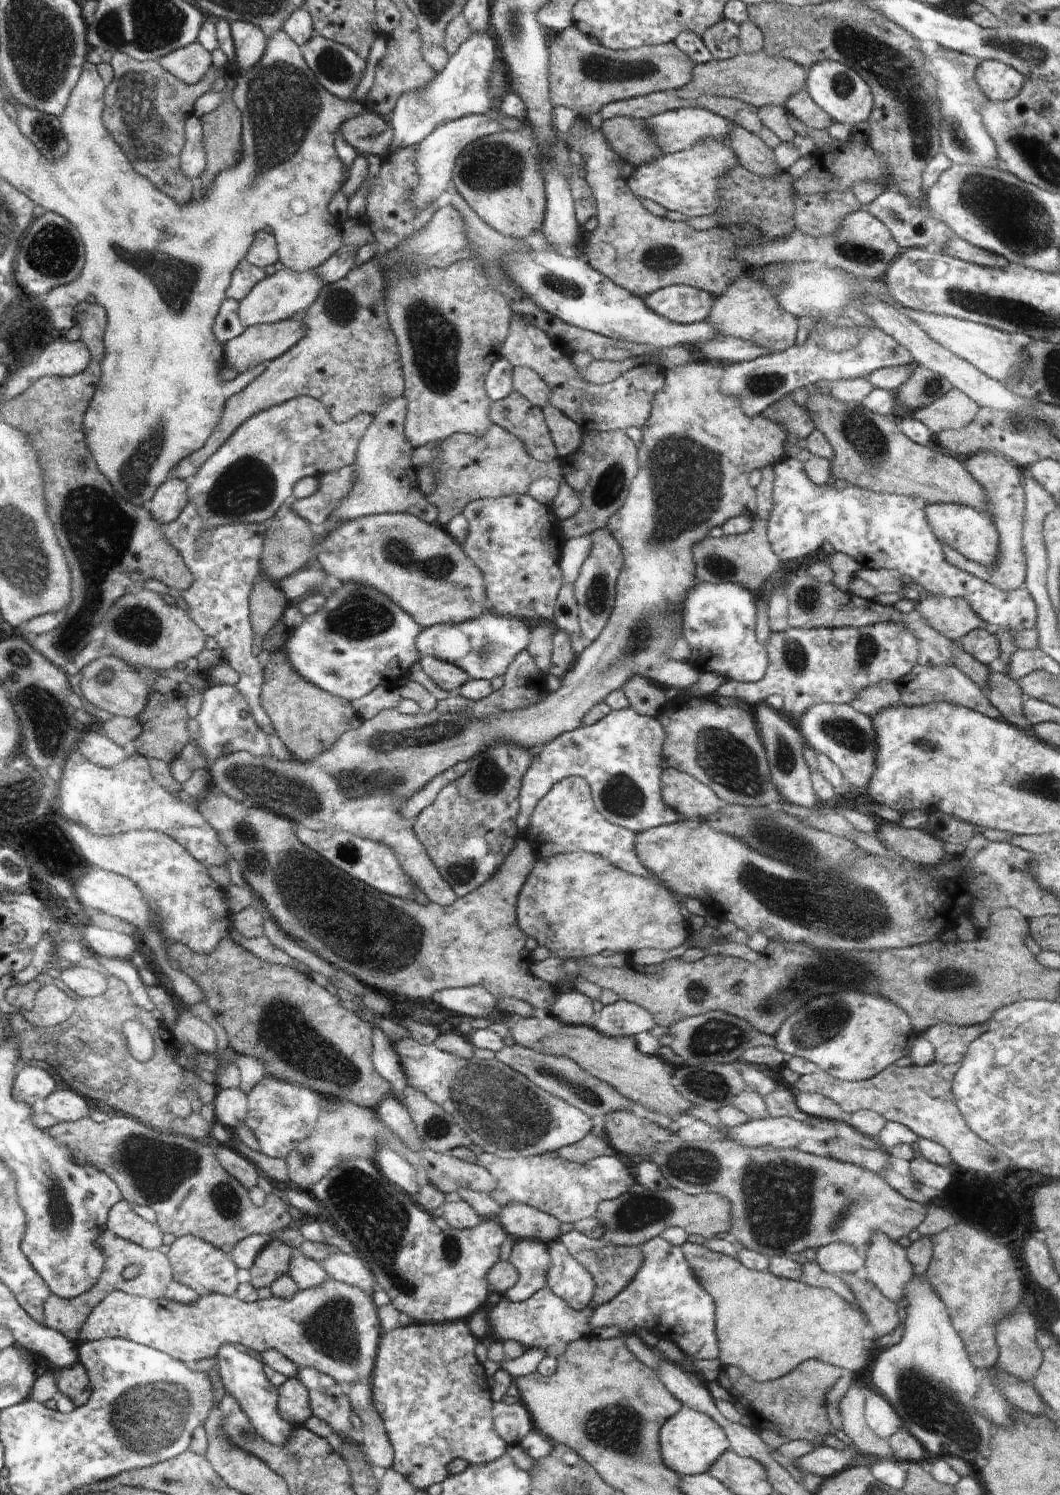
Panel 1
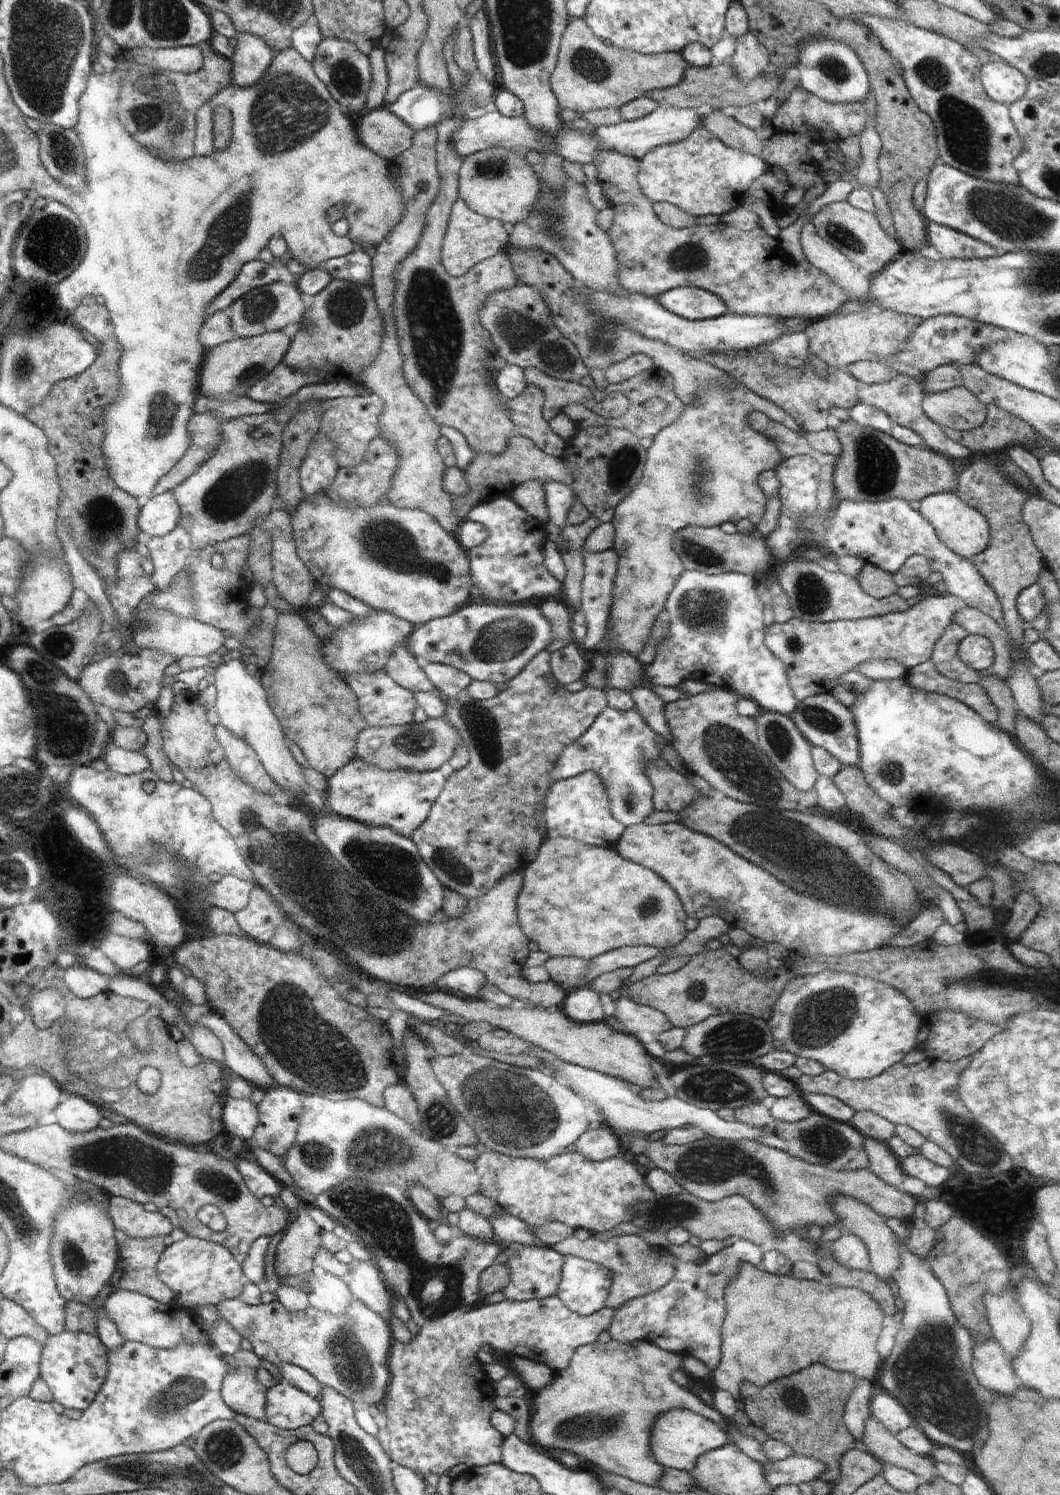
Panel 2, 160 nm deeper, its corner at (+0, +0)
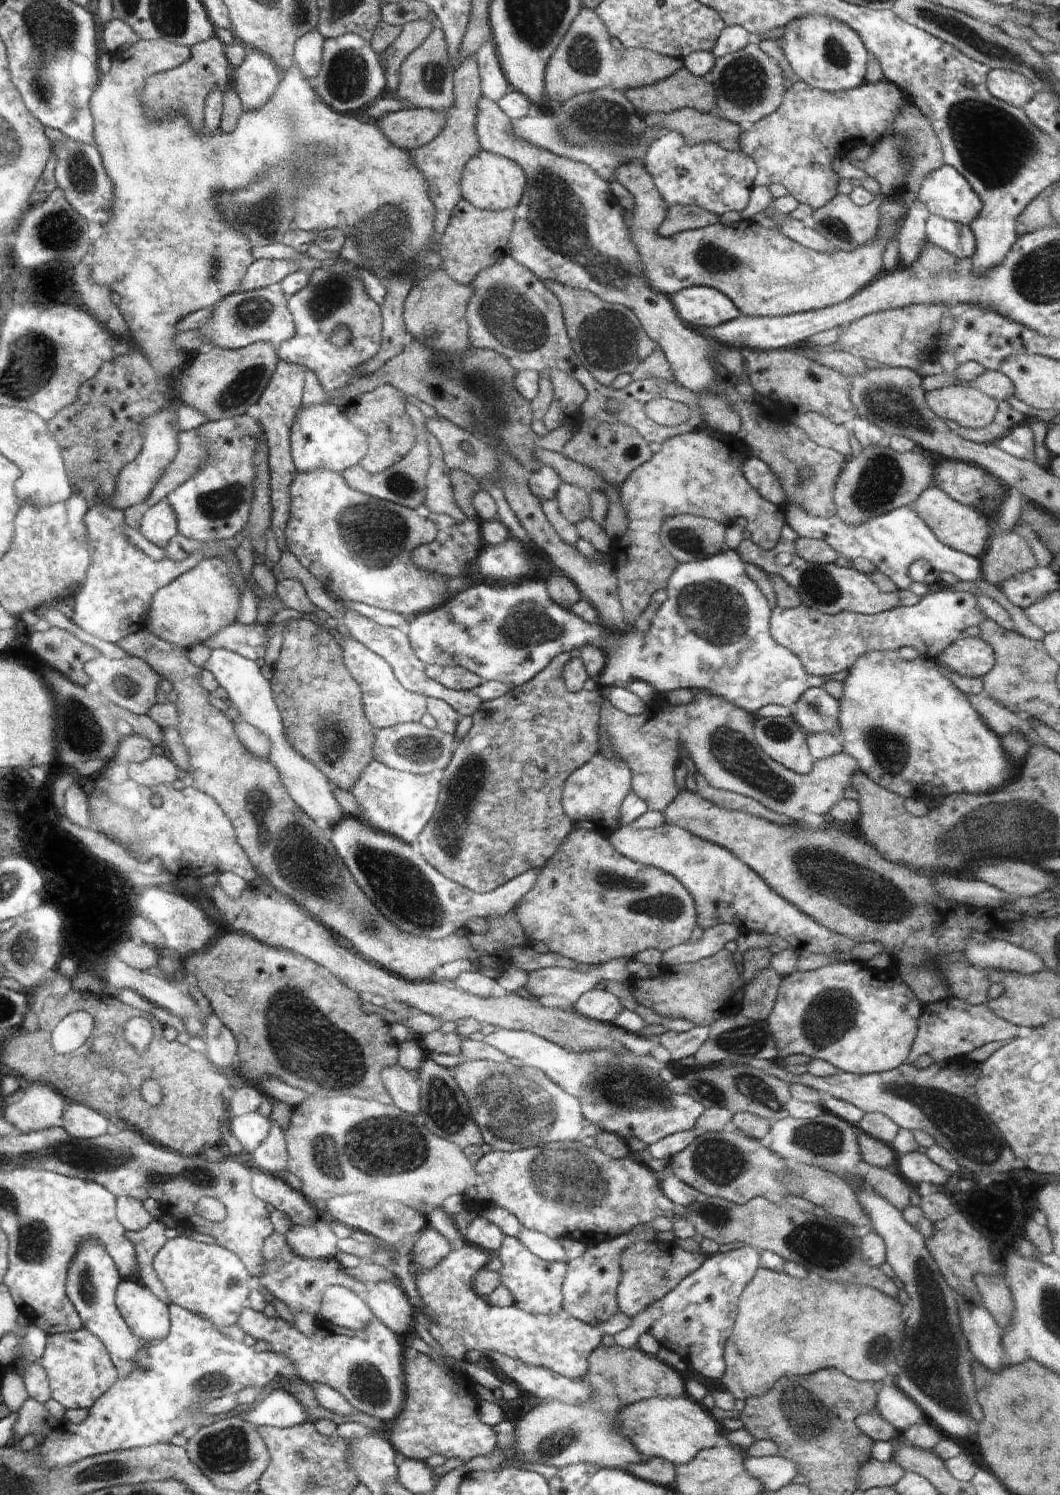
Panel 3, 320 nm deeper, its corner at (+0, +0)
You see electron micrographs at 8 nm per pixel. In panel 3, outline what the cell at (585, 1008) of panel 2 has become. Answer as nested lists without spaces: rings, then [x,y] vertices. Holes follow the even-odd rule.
[[[592,988],[574,1004],[576,1012],[603,1023],[612,1023],[624,1009],[620,999],[606,989]]]

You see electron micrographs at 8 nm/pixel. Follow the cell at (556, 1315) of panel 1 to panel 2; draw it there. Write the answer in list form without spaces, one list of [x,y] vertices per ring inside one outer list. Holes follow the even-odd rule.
[[[346,1180],[346,1184],[340,1184],[330,1191],[326,1191],[322,1195],[318,1195],[314,1204],[323,1210],[329,1217],[331,1217],[335,1224],[340,1224],[350,1228],[351,1232],[354,1233],[358,1238],[362,1238],[366,1242],[366,1248],[376,1256],[378,1260],[378,1270],[385,1282],[387,1288],[394,1294],[395,1297],[402,1296],[406,1300],[408,1308],[410,1308],[411,1317],[416,1317],[416,1320],[420,1321],[420,1332],[418,1336],[414,1336],[407,1343],[395,1342],[394,1346],[391,1348],[391,1354],[389,1356],[389,1368],[392,1372],[392,1380],[390,1384],[390,1396],[384,1396],[386,1398],[386,1404],[384,1402],[381,1404],[385,1410],[388,1424],[387,1429],[390,1435],[390,1448],[388,1450],[389,1456],[392,1458],[392,1463],[401,1464],[402,1466],[411,1468],[414,1472],[417,1472],[422,1477],[426,1477],[430,1473],[438,1474],[449,1474],[450,1469],[456,1464],[466,1464],[468,1470],[475,1469],[476,1467],[485,1467],[491,1464],[496,1464],[501,1462],[501,1444],[504,1442],[504,1435],[500,1434],[496,1428],[492,1426],[489,1416],[492,1412],[492,1402],[495,1399],[495,1392],[490,1390],[490,1380],[484,1376],[484,1370],[480,1366],[480,1362],[476,1360],[476,1354],[482,1349],[484,1344],[488,1347],[503,1351],[506,1354],[512,1354],[514,1357],[526,1357],[527,1359],[532,1359],[536,1362],[543,1362],[546,1366],[549,1366],[555,1373],[566,1370],[569,1365],[570,1359],[572,1358],[573,1352],[582,1345],[590,1344],[598,1340],[598,1336],[604,1330],[611,1325],[613,1321],[615,1310],[610,1307],[602,1307],[598,1312],[591,1314],[590,1316],[582,1316],[578,1313],[568,1310],[562,1301],[554,1296],[545,1299],[530,1299],[529,1301],[509,1301],[506,1299],[503,1302],[496,1304],[487,1304],[483,1301],[483,1295],[480,1287],[481,1275],[488,1270],[490,1264],[496,1260],[498,1256],[498,1242],[496,1240],[485,1241],[482,1239],[477,1239],[468,1235],[454,1237],[449,1243],[441,1243],[433,1233],[433,1230],[428,1224],[428,1219],[423,1217],[421,1214],[416,1214],[415,1204],[412,1204],[396,1186],[388,1186],[388,1184],[372,1184],[372,1182],[366,1182],[366,1180]],[[404,1238],[412,1238],[412,1248],[414,1252],[406,1254],[406,1252],[400,1252],[400,1246],[394,1244],[394,1240],[398,1240],[400,1244],[404,1242]]]

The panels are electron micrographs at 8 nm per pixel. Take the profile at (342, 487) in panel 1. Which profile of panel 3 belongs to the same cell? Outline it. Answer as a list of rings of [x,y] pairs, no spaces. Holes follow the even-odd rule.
[[[410,402],[410,416],[412,416],[414,424],[418,424],[418,429],[422,428],[422,434],[419,434],[410,452],[402,460],[380,472],[371,473],[364,465],[358,464],[340,473],[351,487],[364,494],[422,511],[422,506],[425,502],[425,487],[427,486],[426,476],[431,468],[431,448],[427,439],[428,429],[425,427],[426,416],[412,402]]]

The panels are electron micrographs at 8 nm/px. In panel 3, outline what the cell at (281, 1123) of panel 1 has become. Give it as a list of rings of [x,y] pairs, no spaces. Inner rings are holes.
[[[273,1124],[268,1138],[252,1153],[248,1162],[254,1169],[281,1177],[288,1170],[288,1145],[282,1128]]]

